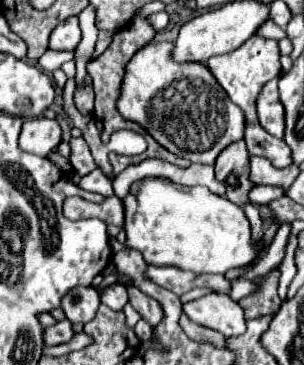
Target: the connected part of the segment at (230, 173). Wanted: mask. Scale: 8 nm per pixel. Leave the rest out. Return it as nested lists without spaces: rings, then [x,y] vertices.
[[[243,140],[233,142],[219,154],[219,158],[215,162],[215,176],[227,188],[225,198],[229,198],[231,202],[235,202],[239,206],[249,202],[249,196],[247,196],[251,190],[249,152],[247,152]]]

